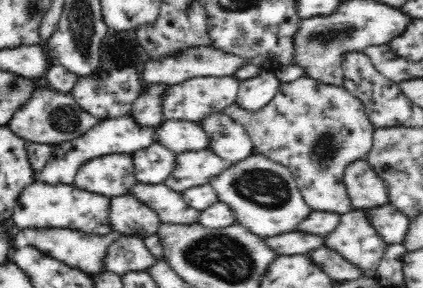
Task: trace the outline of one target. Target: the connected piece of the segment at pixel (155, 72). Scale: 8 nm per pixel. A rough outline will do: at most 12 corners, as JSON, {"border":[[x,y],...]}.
{"border":[[213,45],[146,61],[144,85],[233,77],[243,57]]}

